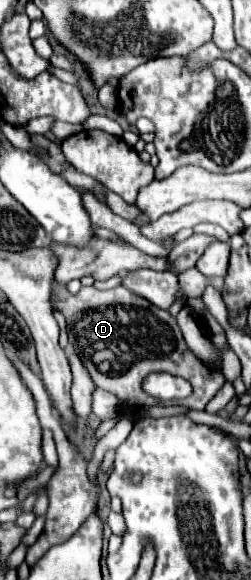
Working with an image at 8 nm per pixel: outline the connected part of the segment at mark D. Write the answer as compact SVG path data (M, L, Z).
M54 286L52 304L66 316L70 344L84 362L94 384L118 394L130 406L146 408L160 404L160 400L142 390L142 382L150 372L168 372L172 376L186 378L192 384L192 394L188 398L174 400L172 404L184 404L192 410L204 410L204 406L225 383L221 371L210 370L186 346L178 322L168 310L162 310L146 298L132 294L124 286L104 292L84 286L76 296L72 296L64 286Z

